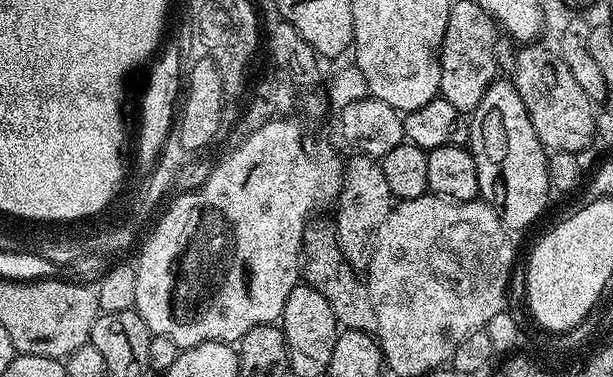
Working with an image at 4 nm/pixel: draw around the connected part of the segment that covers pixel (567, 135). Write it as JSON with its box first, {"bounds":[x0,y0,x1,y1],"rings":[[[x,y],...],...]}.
{"bounds":[510,44,596,153],"rings":[[[526,44],[517,52],[520,53],[512,64],[510,79],[518,90],[518,98],[522,98],[522,106],[526,106],[526,114],[530,114],[534,134],[538,134],[549,153],[583,153],[583,148],[596,136],[594,101],[578,86],[574,74],[570,74],[570,66],[566,66],[563,55],[555,47]]]}

